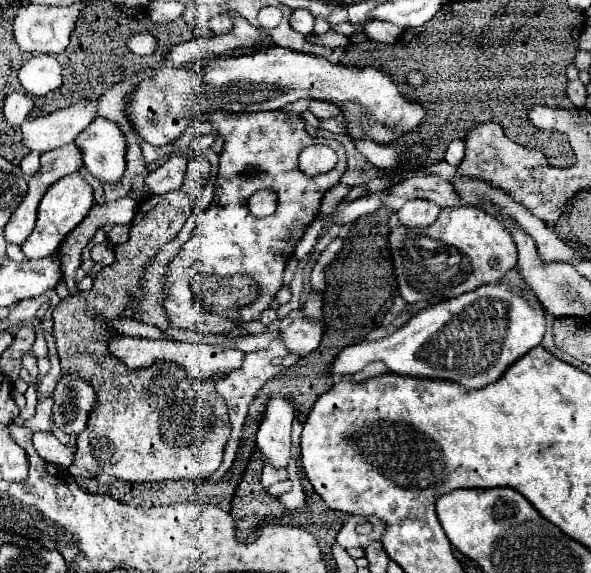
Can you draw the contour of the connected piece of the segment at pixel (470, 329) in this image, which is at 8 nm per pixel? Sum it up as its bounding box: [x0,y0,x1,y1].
[330,283,546,389]

